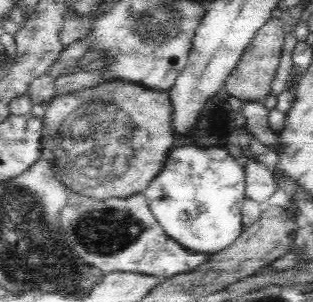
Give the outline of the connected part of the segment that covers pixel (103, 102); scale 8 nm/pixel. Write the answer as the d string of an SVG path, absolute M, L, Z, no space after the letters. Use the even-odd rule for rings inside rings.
M111 81L83 91L56 96L50 100L42 119L42 159L49 161L57 180L63 182L69 191L89 197L125 197L137 192L143 193L163 169L169 153L177 143L172 127L170 93L128 82Z

